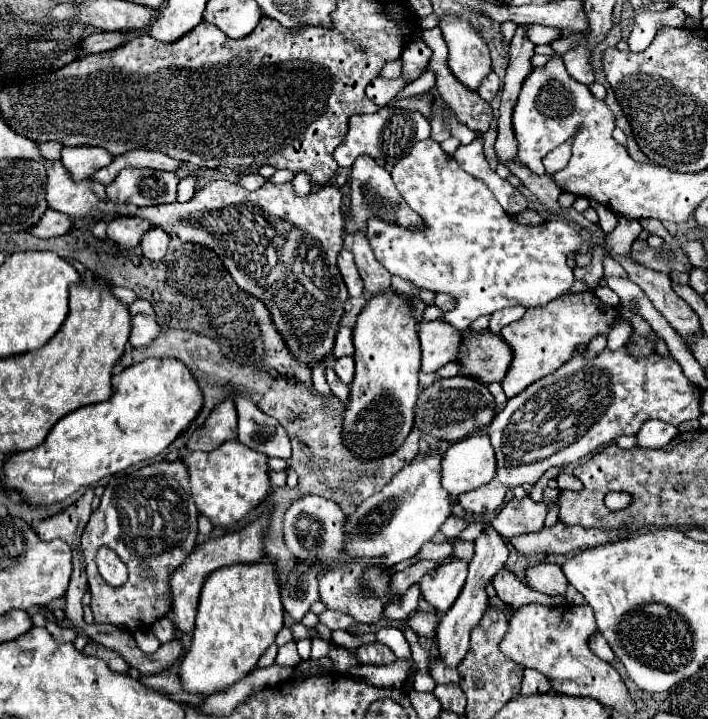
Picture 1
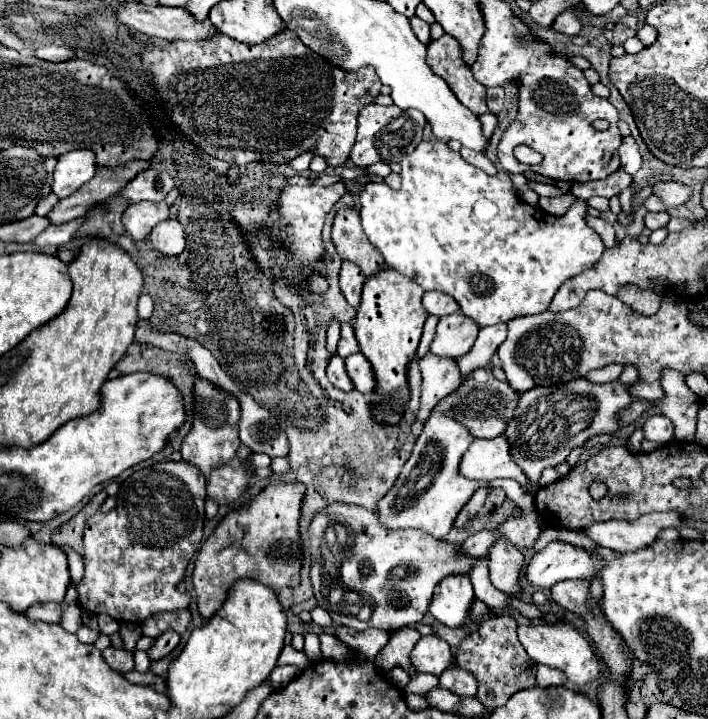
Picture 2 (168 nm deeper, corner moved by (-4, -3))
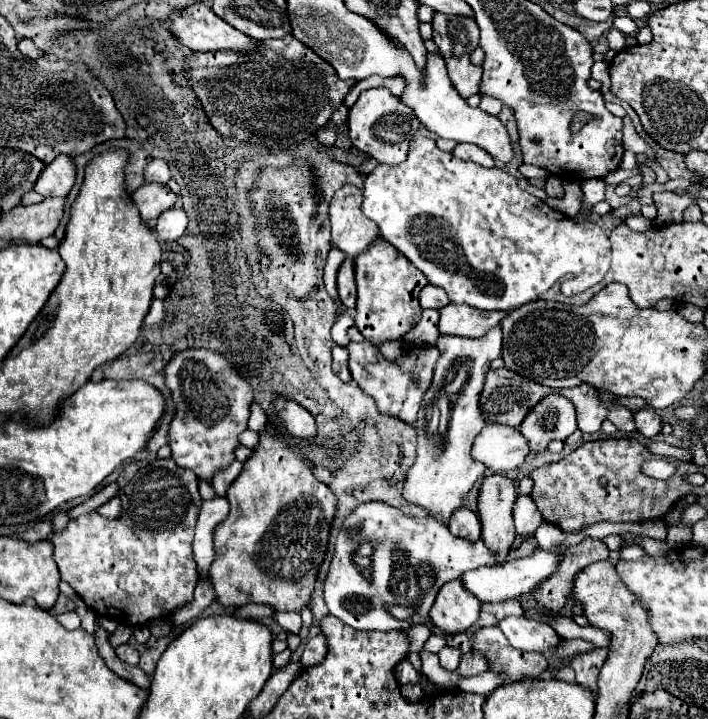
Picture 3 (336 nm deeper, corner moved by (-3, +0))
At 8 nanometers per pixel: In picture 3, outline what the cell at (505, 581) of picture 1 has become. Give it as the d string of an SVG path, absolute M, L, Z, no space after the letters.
M499 473L485 477L479 489L477 509L481 521L481 539L485 537L485 545L499 555L497 563L505 563L517 535L513 525L513 503L517 497L519 491L515 481Z

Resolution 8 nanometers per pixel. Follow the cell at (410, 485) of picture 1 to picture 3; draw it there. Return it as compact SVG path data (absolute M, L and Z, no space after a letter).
M493 327L479 339L463 339L457 335L439 335L437 339L435 347L441 355L435 363L431 387L423 395L415 421L415 429L419 433L417 461L407 473L403 497L411 505L419 505L429 511L441 523L447 521L447 517L461 505L463 495L485 473L485 467L471 457L471 447L473 439L487 423L479 411L479 395L491 361L501 357L501 345L501 327Z

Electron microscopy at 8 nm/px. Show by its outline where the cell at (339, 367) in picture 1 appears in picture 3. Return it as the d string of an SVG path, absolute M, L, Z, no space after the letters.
M367 341L349 343L347 351L349 351L349 371L353 379L357 381L357 385L361 387L365 395L375 399L379 413L391 415L405 423L415 423L421 397L431 385L435 361L439 359L439 351L435 347L411 347L395 361L389 361L387 357L383 357L383 353Z

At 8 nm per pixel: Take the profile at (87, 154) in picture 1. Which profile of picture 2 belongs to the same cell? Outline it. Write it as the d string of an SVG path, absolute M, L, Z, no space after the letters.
M72 150L58 158L54 168L52 192L58 198L66 198L80 190L96 172L96 154L92 150Z

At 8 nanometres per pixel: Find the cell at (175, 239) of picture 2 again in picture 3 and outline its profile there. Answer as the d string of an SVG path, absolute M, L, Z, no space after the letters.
M171 207L157 217L155 233L161 241L177 241L187 229L187 213L183 209Z

